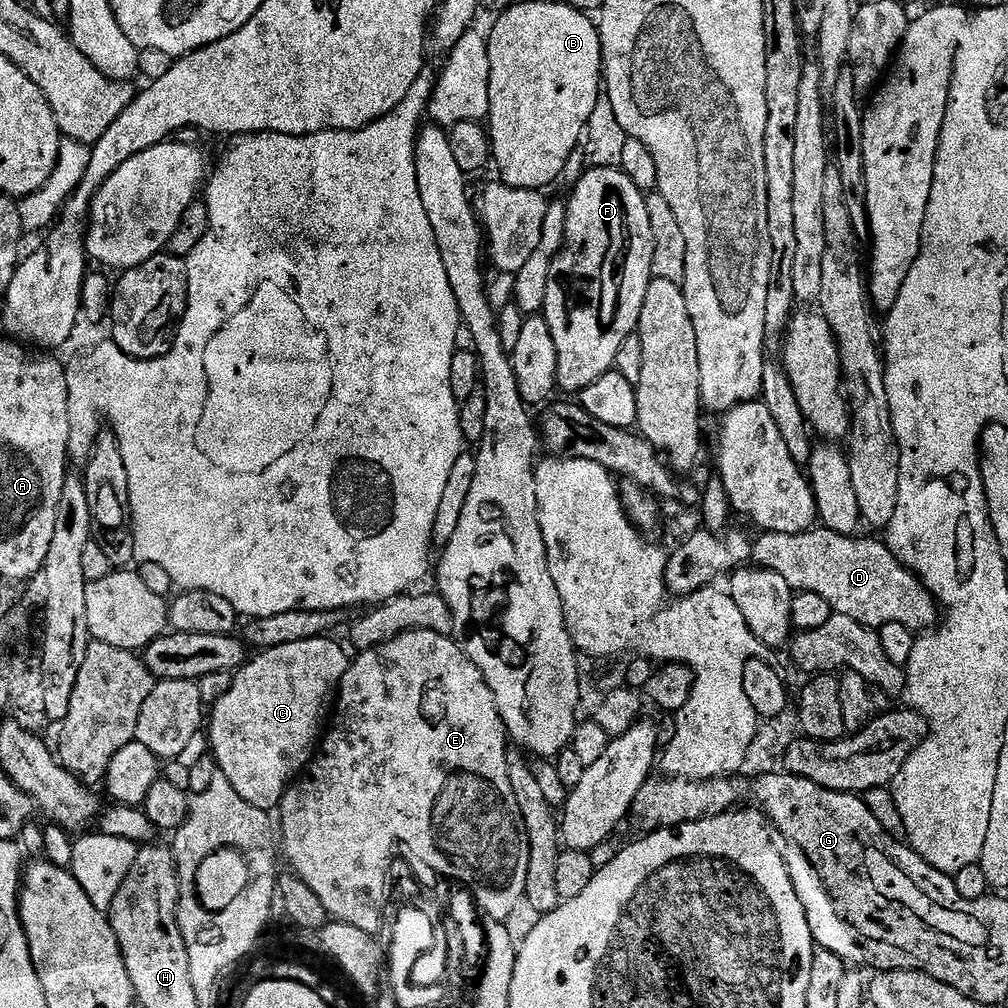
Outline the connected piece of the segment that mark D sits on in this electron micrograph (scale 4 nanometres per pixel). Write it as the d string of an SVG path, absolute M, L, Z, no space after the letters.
M823 526L813 527L798 534L778 534L764 532L755 537L752 545L751 563L757 568L774 570L774 574L782 574L786 582L796 592L813 592L822 594L830 602L835 615L854 618L863 628L879 630L890 622L901 623L913 634L932 630L938 624L938 601L925 584L920 583L905 564L900 564L895 554L889 550L887 543L880 540L860 540L859 535L843 536Z

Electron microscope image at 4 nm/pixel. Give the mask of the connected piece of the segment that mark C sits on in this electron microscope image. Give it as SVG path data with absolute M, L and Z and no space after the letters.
M323 636L310 638L306 642L290 642L286 646L266 648L253 655L231 677L232 685L217 698L213 708L211 705L211 755L215 757L219 771L230 778L230 786L234 786L236 793L250 802L250 806L258 806L266 813L279 809L284 792L308 767L308 762L322 739L322 729L325 727L330 705L337 695L340 679L346 674L349 663L350 656L344 653L343 646L335 644L332 638Z

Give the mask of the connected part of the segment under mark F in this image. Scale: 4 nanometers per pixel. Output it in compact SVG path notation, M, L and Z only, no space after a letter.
M588 168L585 176L572 188L572 197L566 200L568 213L566 214L566 230L564 244L560 253L552 260L550 266L550 282L546 282L546 302L544 303L544 321L550 326L550 334L554 334L554 347L558 349L557 385L572 394L579 394L583 388L590 386L590 382L598 382L602 374L613 371L616 367L618 350L628 336L639 329L642 302L646 302L646 290L652 285L652 259L654 258L654 230L650 230L650 214L646 210L646 196L634 182L630 182L628 175L619 168Z

